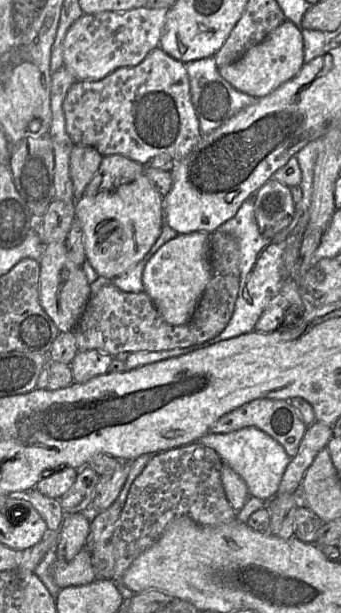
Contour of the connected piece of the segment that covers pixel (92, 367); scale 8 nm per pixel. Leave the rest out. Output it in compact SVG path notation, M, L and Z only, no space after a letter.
M100 350L78 351L70 363L74 382L84 383L108 373L113 356Z

